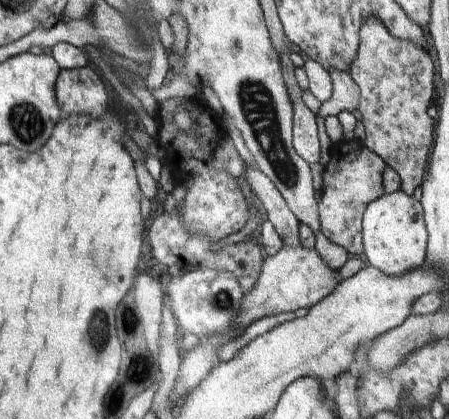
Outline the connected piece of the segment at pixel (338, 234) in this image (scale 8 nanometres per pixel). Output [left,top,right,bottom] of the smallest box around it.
[317,138,387,256]

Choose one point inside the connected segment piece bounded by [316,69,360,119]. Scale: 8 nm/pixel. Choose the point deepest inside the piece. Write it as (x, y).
(345, 97)

